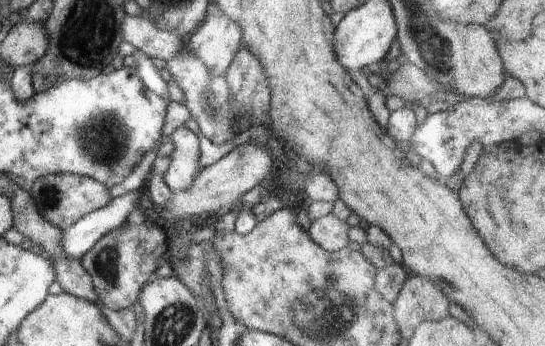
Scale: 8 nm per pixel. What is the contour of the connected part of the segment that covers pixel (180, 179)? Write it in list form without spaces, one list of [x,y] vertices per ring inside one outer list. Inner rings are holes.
[[[184,125],[178,127],[169,137],[173,141],[174,150],[163,178],[172,192],[180,193],[188,189],[194,177],[202,171],[199,166],[200,140],[198,135]]]

